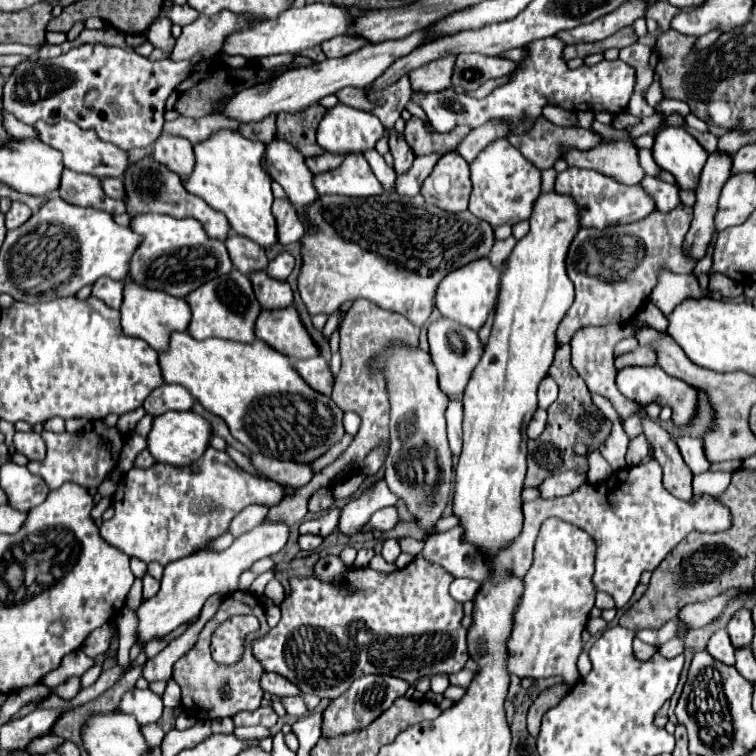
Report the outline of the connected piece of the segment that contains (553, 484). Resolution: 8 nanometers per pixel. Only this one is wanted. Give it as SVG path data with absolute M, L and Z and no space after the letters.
M566 471L566 473L552 475L552 477L548 477L548 481L542 481L542 483L538 485L540 497L542 497L542 499L554 499L554 497L570 495L570 493L576 491L584 481L586 481L586 475L584 475L584 473L576 473L576 471Z

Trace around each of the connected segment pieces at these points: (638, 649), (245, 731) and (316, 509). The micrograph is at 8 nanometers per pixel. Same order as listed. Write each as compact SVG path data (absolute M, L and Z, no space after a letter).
M634 639L634 655L638 657L638 659L648 659L648 657L652 657L656 653L656 649L654 649L654 645L646 645L646 643L642 643L640 639Z
M256 725L250 727L236 727L233 734L236 735L236 737L239 739L260 740L271 735L271 732L264 726Z
M322 487L320 491L316 491L312 497L310 497L310 503L308 503L308 511L310 513L320 513L320 511L326 511L328 507L334 505L334 499L330 495L330 489L328 487Z

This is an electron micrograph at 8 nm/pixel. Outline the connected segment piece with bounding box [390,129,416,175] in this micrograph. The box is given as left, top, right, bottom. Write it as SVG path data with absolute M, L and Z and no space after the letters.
M390 129L390 151L394 155L394 171L396 171L396 175L406 173L412 167L412 161L414 161L416 155L406 145L404 137L398 135L394 129Z

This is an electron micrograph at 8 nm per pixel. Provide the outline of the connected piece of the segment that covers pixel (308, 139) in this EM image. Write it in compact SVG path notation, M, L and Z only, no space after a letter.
M316 103L316 105L312 105L312 109L304 109L304 113L296 113L296 115L280 113L276 137L290 141L304 157L322 155L324 149L320 149L320 145L316 145L316 127L318 127L324 111L326 109Z

